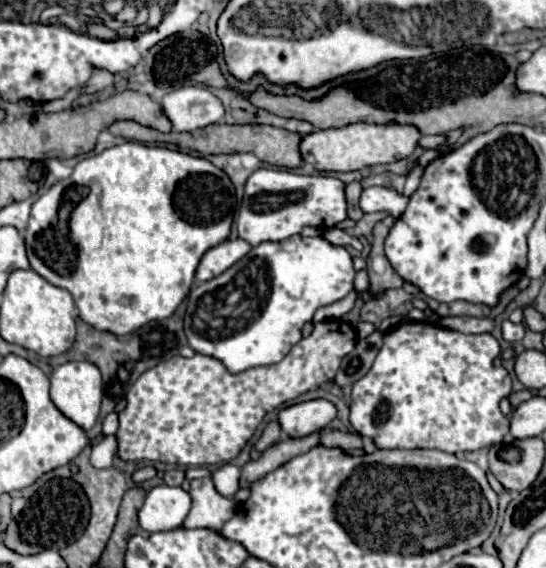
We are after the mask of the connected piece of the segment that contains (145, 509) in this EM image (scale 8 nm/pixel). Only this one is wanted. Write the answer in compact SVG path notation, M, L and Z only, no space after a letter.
M155 486L139 510L139 524L147 532L175 530L183 524L191 508L191 496L183 488L175 486Z

